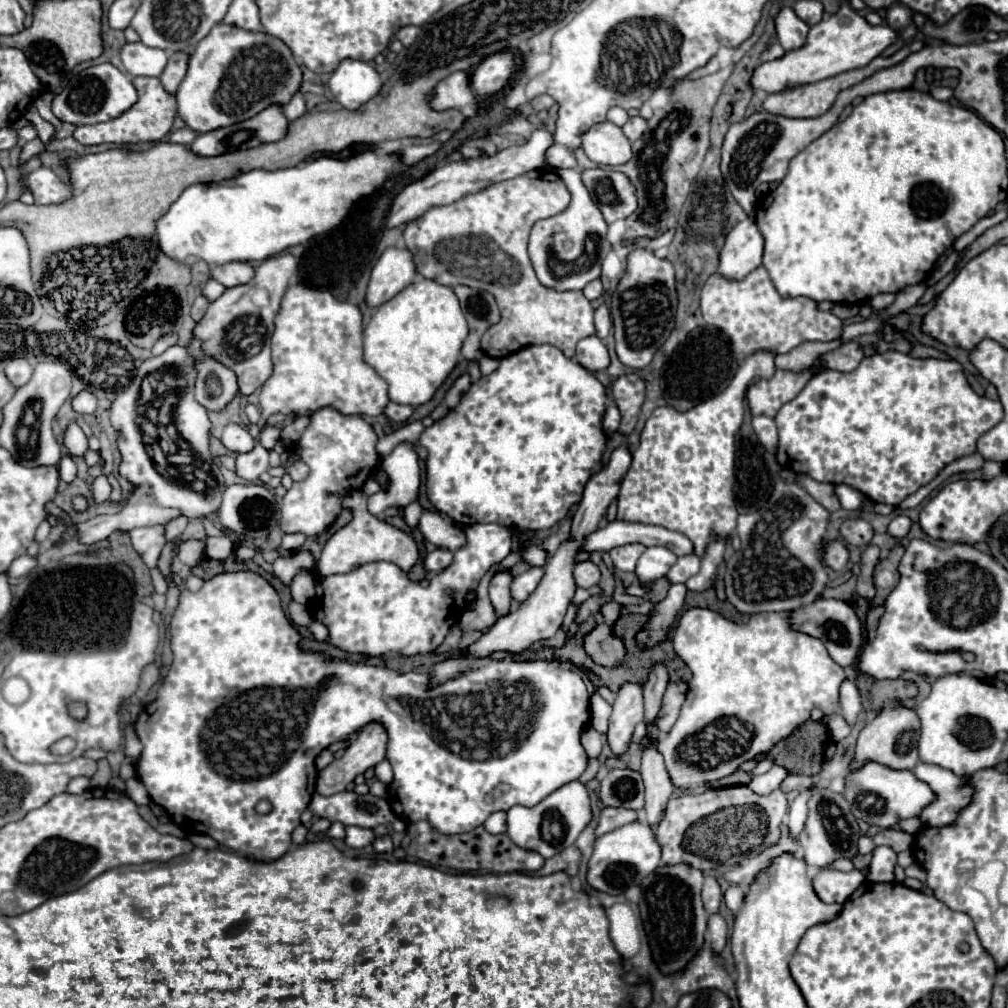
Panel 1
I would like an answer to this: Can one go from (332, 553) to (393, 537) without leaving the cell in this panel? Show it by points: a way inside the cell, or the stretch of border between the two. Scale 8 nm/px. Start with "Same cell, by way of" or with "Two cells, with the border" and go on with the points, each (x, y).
Same cell, by way of (340, 543), (381, 539)

